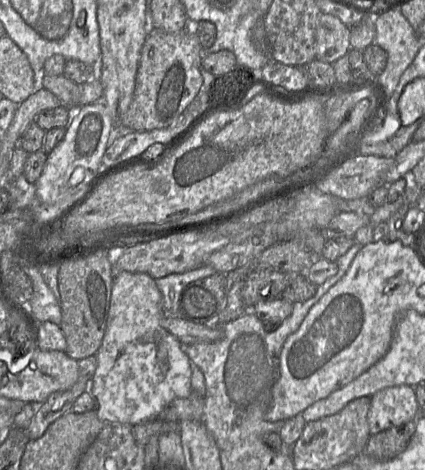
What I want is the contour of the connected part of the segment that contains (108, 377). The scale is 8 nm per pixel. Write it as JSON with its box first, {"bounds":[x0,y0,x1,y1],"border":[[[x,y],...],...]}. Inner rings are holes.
{"bounds":[88,271,192,426],"border":[[[122,271],[112,283],[106,329],[96,353],[97,368],[88,391],[103,422],[128,426],[157,418],[177,398],[192,394],[192,363],[181,342],[160,324],[162,296],[155,279]]]}

